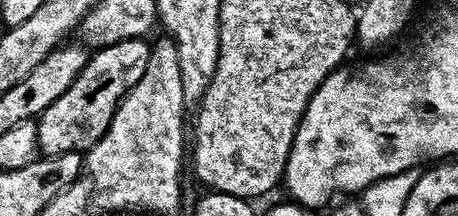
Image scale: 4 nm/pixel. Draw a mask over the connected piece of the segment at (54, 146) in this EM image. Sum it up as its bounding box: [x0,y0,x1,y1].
[34,38,150,156]

